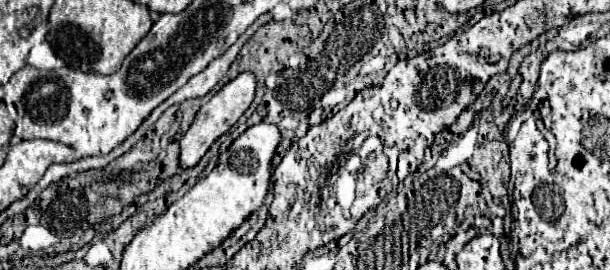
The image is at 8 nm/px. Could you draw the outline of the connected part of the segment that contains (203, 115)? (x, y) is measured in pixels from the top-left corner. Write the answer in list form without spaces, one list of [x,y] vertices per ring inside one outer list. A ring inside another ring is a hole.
[[[242,72],[238,74],[234,80],[230,80],[222,90],[218,90],[196,114],[190,130],[184,134],[184,138],[180,140],[180,166],[182,168],[192,168],[200,162],[200,158],[208,152],[208,148],[224,134],[228,132],[238,118],[250,108],[252,100],[254,100],[254,92],[256,92],[256,78],[252,72]]]

